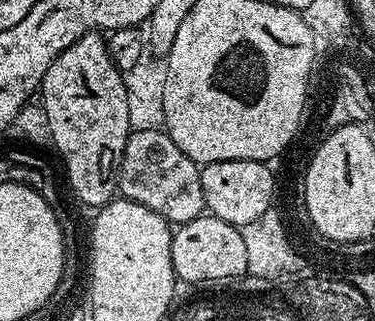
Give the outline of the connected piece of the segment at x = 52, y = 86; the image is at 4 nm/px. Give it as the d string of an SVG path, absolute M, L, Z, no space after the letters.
M96 32L81 36L45 72L41 87L42 110L49 124L49 142L63 153L63 166L67 169L67 182L87 206L98 208L110 202L117 194L119 161L123 159L127 138L132 132L129 124L129 100L123 83L124 71L118 70L109 56L106 37Z

